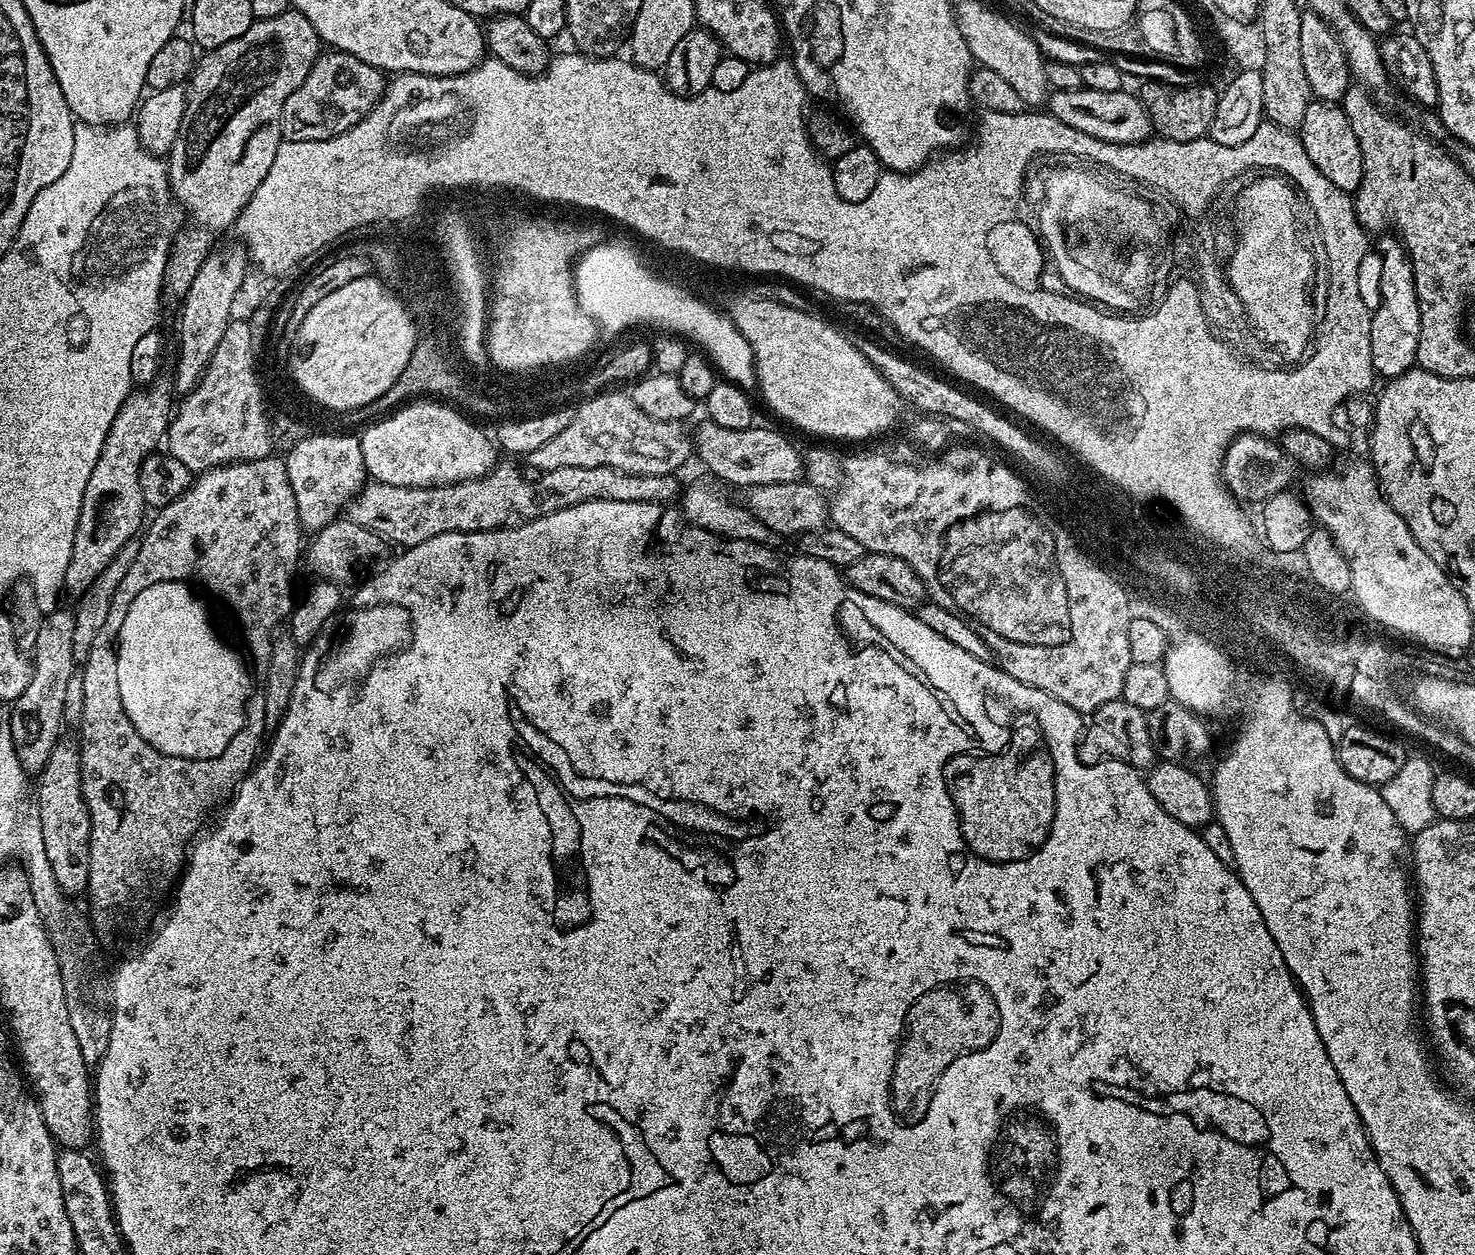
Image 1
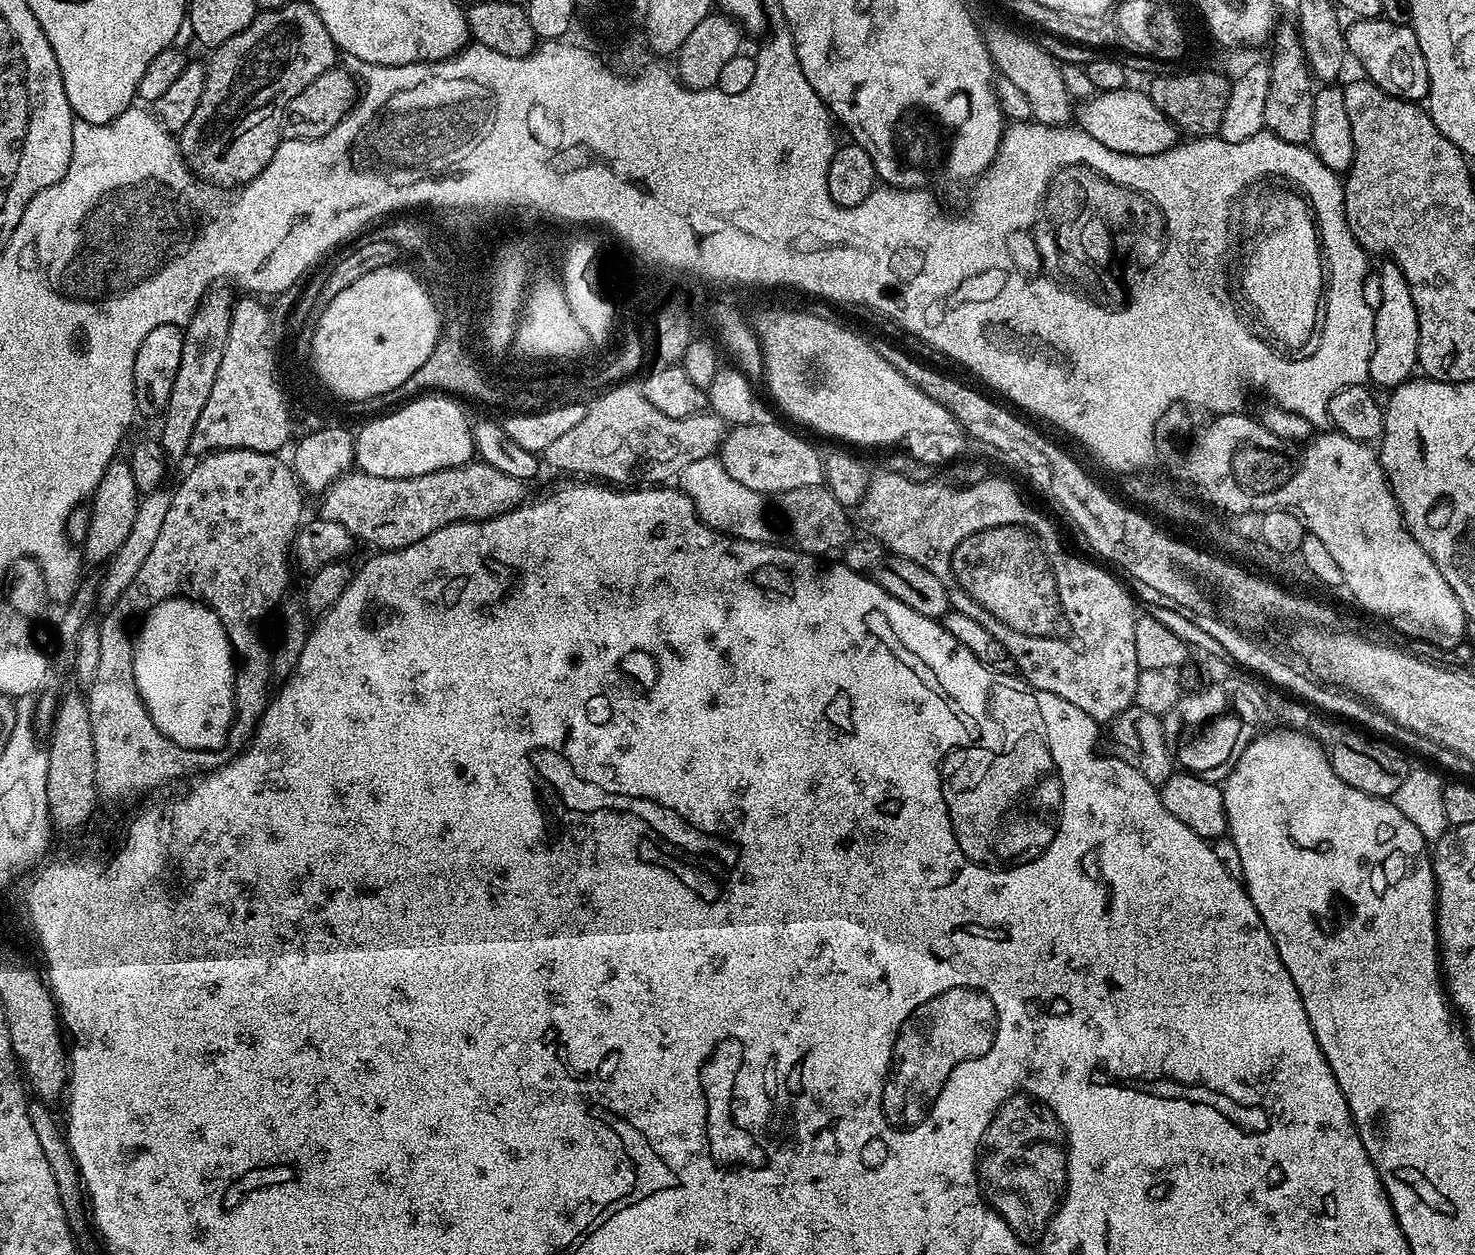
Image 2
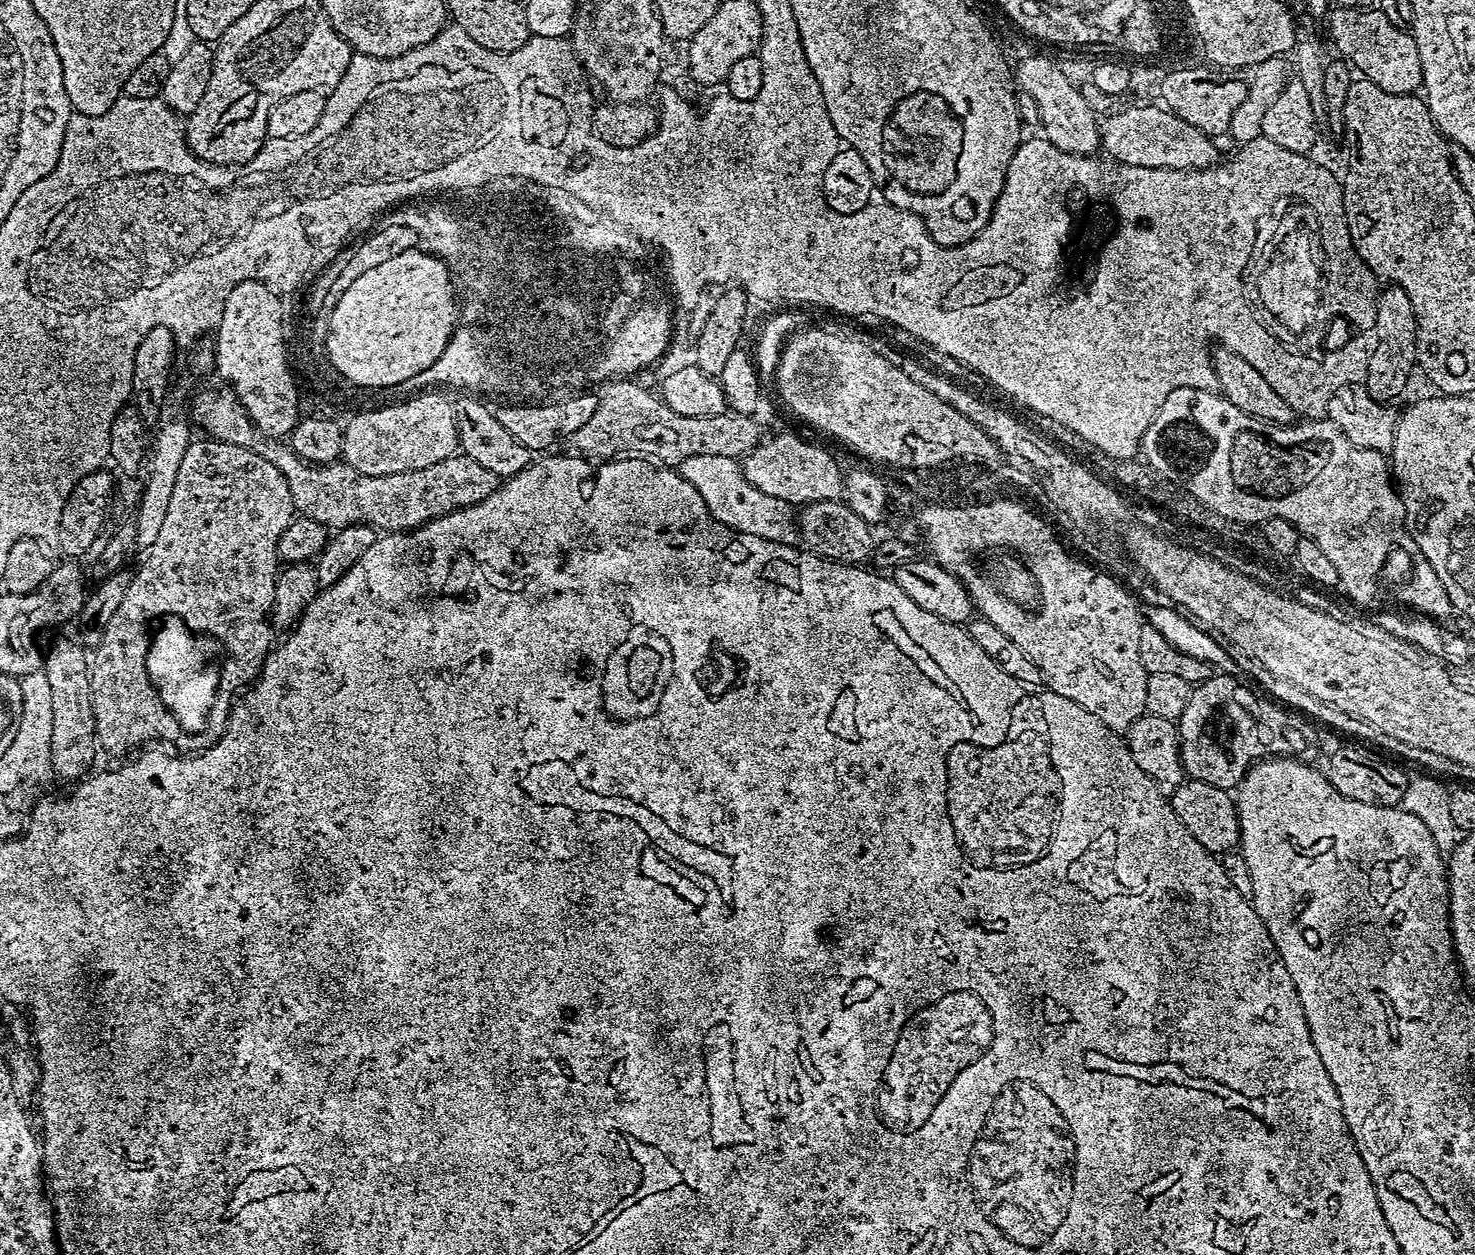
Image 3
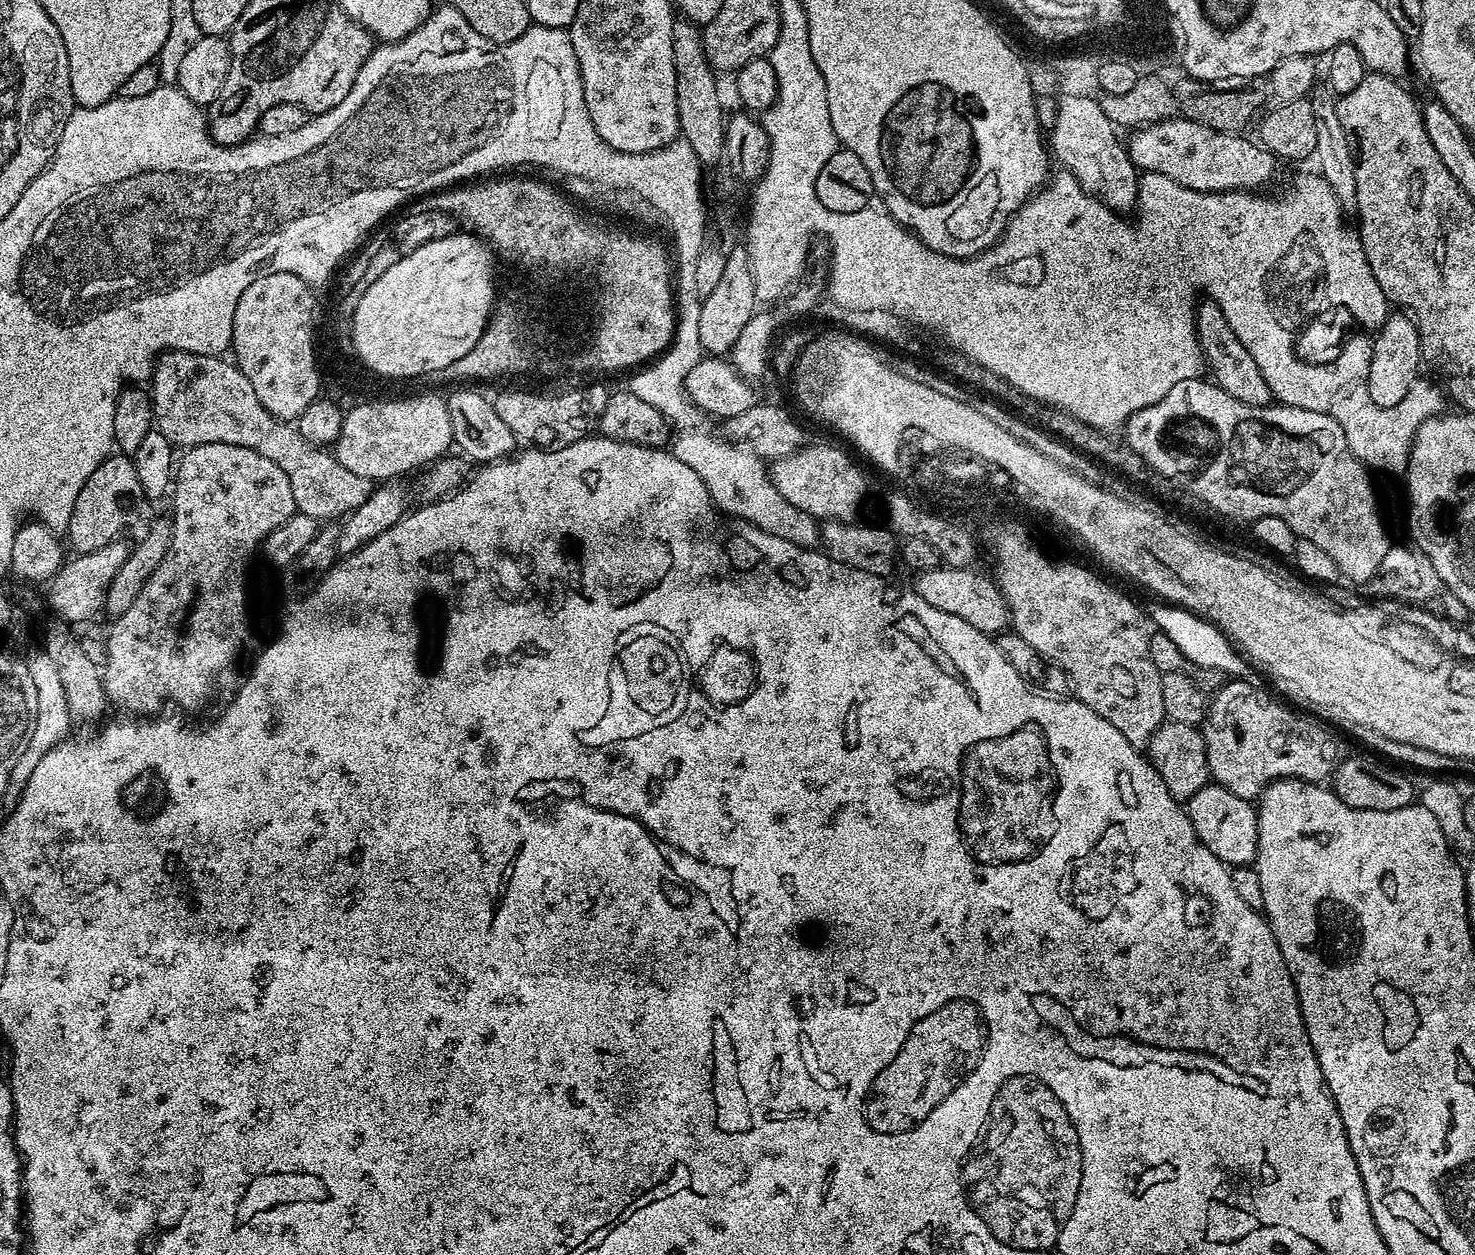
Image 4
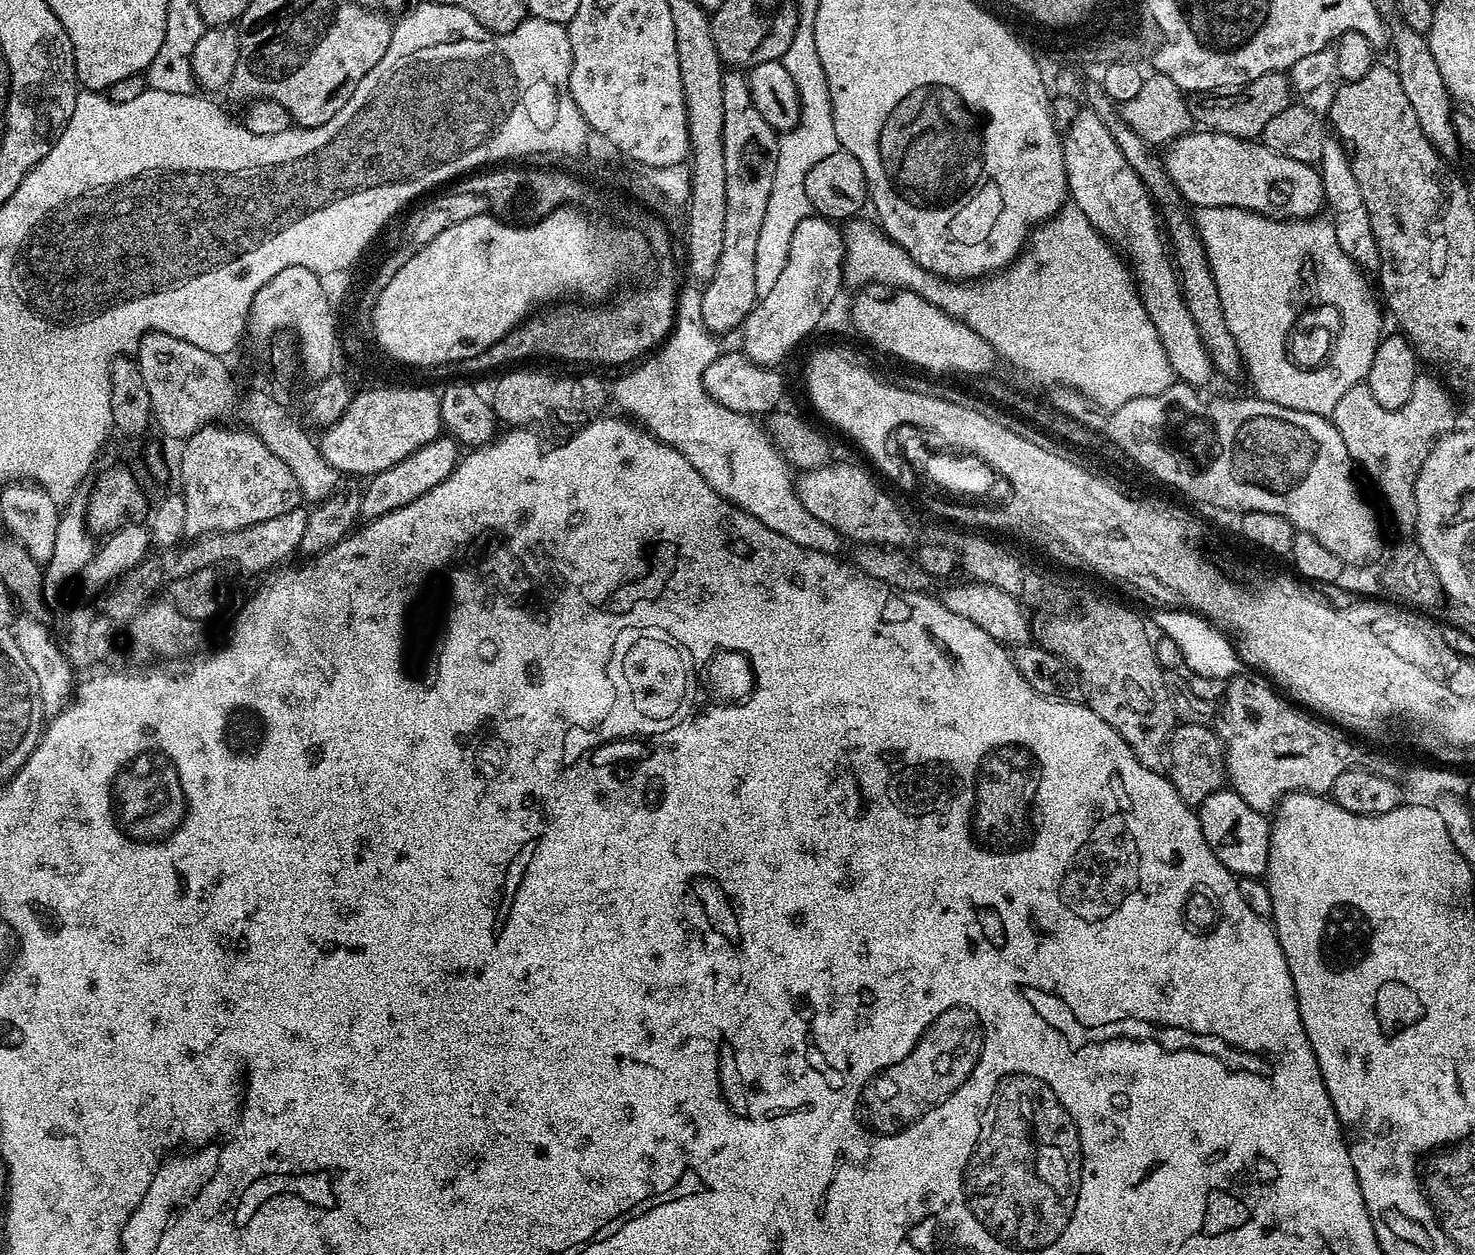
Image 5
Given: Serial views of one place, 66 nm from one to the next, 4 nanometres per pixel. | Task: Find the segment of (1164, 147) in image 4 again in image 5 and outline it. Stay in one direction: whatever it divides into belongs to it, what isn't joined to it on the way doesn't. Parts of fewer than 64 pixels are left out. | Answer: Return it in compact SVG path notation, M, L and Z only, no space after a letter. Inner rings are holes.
M1193 130L1172 141L1165 152L1162 161L1173 189L1196 208L1244 208L1273 220L1307 220L1319 217L1320 207L1325 207L1319 171L1270 150L1262 142Z

